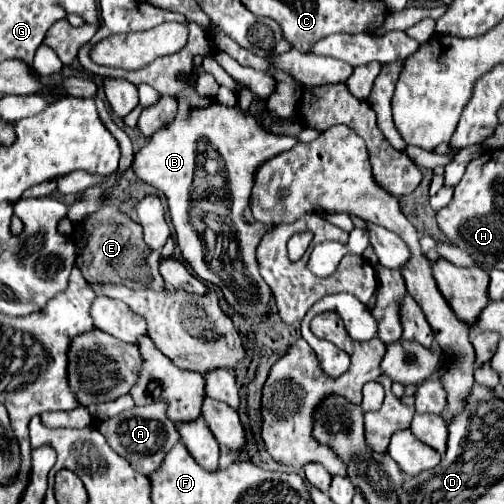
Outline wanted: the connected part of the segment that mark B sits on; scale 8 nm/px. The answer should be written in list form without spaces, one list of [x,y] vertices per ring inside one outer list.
[[[193,69],[191,75],[179,73],[177,77],[187,81],[187,87],[177,93],[177,115],[169,125],[151,135],[149,143],[135,155],[133,169],[139,179],[167,195],[171,221],[177,231],[177,245],[195,275],[205,283],[215,283],[221,289],[227,305],[231,305],[241,317],[261,323],[269,315],[269,301],[273,293],[259,273],[255,251],[267,233],[267,227],[253,219],[249,209],[249,195],[255,179],[255,169],[267,161],[267,157],[275,157],[281,151],[291,149],[297,139],[289,135],[271,135],[263,131],[263,127],[239,107],[225,107],[211,97],[199,95],[195,91],[195,83],[191,83],[191,79],[199,77],[197,69]]]

